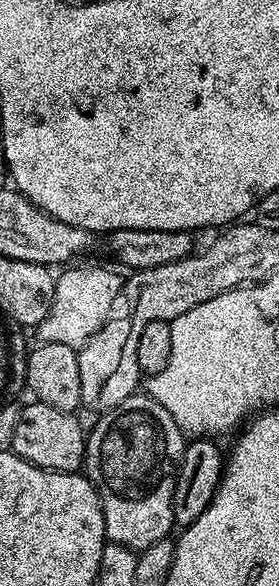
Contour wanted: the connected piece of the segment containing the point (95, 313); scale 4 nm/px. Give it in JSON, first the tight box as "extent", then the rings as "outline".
{"extent":[35,267,123,347],"outline":[[[69,267],[64,270],[65,273],[56,278],[57,286],[55,287],[55,295],[51,303],[51,311],[43,323],[36,326],[35,333],[41,341],[50,341],[51,343],[67,343],[74,347],[80,347],[85,344],[87,339],[91,339],[91,335],[95,335],[95,331],[99,331],[99,327],[103,327],[103,323],[107,319],[107,315],[111,311],[111,303],[115,303],[115,295],[119,295],[123,284],[123,277],[120,272],[112,273],[109,269],[73,269],[77,267]]]}

